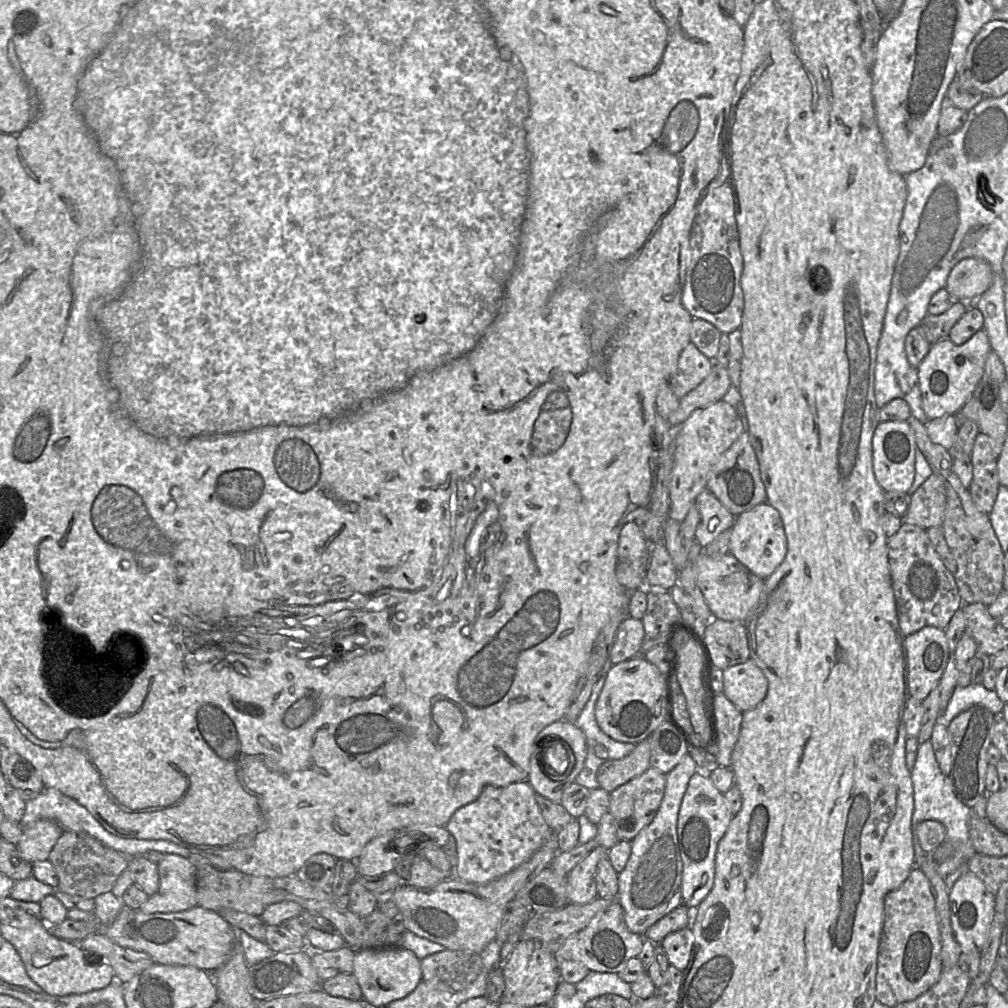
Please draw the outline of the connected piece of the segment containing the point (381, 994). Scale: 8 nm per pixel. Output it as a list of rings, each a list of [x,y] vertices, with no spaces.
[[[401,946],[362,949],[356,952],[352,974],[361,988],[363,999],[375,1006],[386,1006],[404,998],[422,981],[420,959]]]

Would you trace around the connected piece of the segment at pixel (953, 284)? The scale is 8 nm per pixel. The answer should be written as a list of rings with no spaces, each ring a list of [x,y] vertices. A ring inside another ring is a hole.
[[[966,258],[958,262],[948,275],[945,289],[953,301],[974,302],[992,284],[990,265],[979,258]]]

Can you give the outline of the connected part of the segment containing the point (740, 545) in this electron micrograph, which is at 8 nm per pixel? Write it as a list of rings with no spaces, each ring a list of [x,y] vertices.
[[[766,501],[736,515],[731,528],[729,553],[758,577],[769,577],[787,553],[787,538],[778,510]]]

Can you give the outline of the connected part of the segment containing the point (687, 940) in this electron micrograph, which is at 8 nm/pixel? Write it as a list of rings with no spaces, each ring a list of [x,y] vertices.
[[[687,926],[668,934],[659,944],[663,947],[670,965],[683,972],[690,963],[693,943],[693,933]]]

